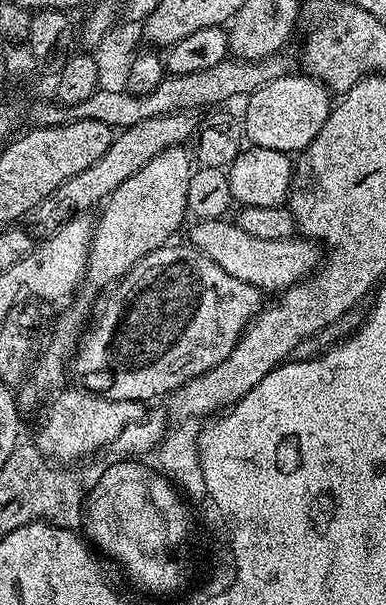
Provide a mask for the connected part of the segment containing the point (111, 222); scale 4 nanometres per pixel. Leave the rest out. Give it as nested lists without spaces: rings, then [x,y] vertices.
[[[185,146],[169,147],[164,149],[164,153],[152,157],[152,161],[148,161],[148,165],[140,169],[140,173],[132,173],[132,177],[128,177],[124,185],[120,185],[111,193],[101,208],[102,216],[94,223],[94,234],[90,236],[90,252],[86,262],[88,283],[90,279],[91,285],[98,287],[97,289],[113,284],[121,279],[132,265],[136,265],[136,261],[140,261],[158,247],[167,246],[173,240],[170,238],[177,233],[182,218],[187,218],[188,215],[186,206],[188,205],[188,185],[191,174],[191,152]]]

